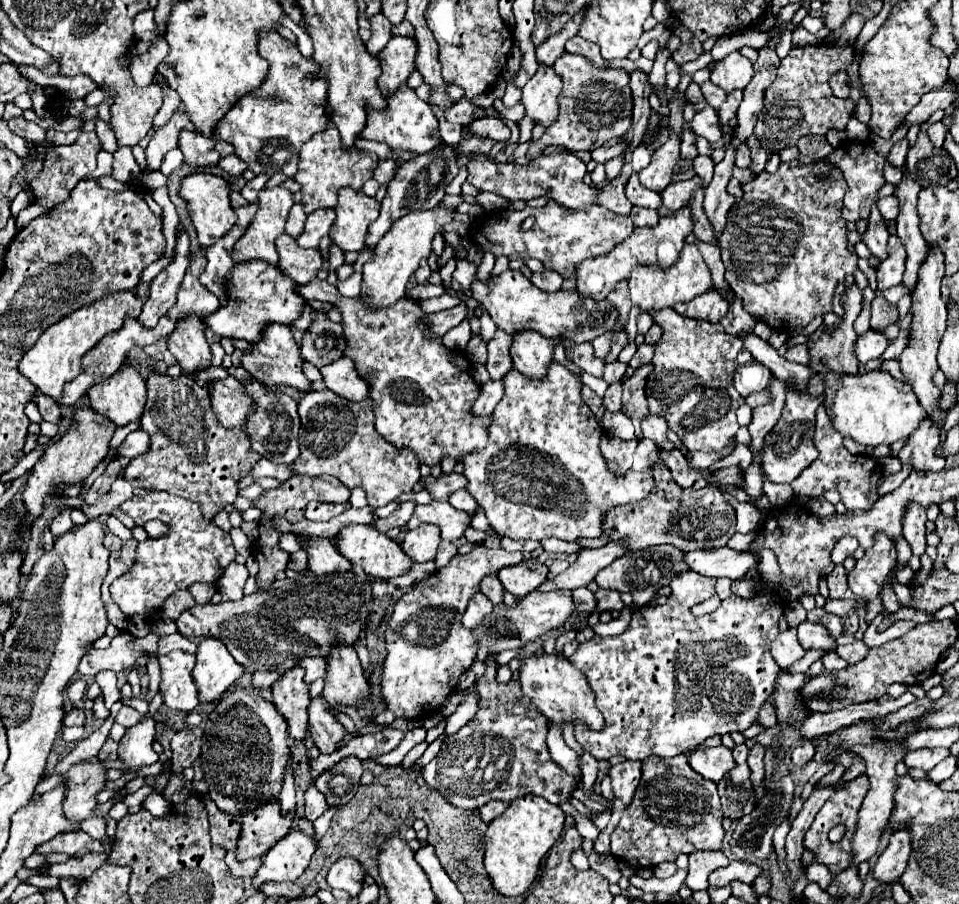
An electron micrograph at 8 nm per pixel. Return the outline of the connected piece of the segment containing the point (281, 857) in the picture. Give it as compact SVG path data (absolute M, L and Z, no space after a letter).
M293 830L283 840L279 840L263 858L259 872L253 878L253 886L263 882L293 882L309 866L309 860L317 848L317 840L303 830Z

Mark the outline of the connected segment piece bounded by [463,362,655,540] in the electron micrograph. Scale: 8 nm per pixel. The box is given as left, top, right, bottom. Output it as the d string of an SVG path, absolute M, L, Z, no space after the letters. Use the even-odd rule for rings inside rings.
M553 362L549 366L549 374L543 380L531 380L527 376L523 376L519 370L511 370L505 378L505 396L501 398L501 402L495 406L493 410L493 424L489 428L489 444L483 452L473 452L469 456L463 458L465 464L465 478L469 480L467 490L469 494L477 500L477 504L485 510L485 516L491 524L491 528L501 536L501 538L511 538L511 540L543 540L543 538L559 538L559 540L581 540L581 538L599 538L603 534L603 516L621 504L629 504L629 502L637 502L643 500L651 494L651 490L655 488L655 482L651 480L651 474L641 474L635 470L627 470L625 474L615 474L607 468L607 460L603 458L603 454L599 452L599 440L603 438L603 428L597 422L595 414L587 408L587 404L581 400L581 380L571 374L565 366Z

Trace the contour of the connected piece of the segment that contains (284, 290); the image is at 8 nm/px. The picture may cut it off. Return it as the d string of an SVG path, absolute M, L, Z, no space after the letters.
M251 260L237 264L229 274L229 304L221 306L215 314L205 318L205 324L217 336L241 338L257 344L263 336L267 324L287 324L291 326L307 306L307 300L297 292L297 284L283 274L277 266L265 264L263 260Z

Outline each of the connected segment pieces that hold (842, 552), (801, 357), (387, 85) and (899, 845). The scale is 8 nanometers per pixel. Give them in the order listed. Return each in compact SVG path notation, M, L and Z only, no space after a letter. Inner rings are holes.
M845 536L845 538L841 538L841 540L835 544L835 548L833 548L833 552L831 552L831 558L833 558L835 564L843 564L843 560L845 560L847 556L853 556L853 552L855 552L857 548L859 548L857 538Z
M795 344L795 346L789 346L787 352L785 352L785 358L787 358L789 362L797 362L797 364L809 364L809 362L811 362L807 344Z
M393 36L389 44L377 54L383 74L377 80L377 86L383 96L393 96L399 86L407 84L409 76L415 72L417 44L413 38Z
M901 828L895 830L889 838L889 846L887 850L879 856L877 864L875 864L875 872L873 876L881 882L893 882L895 878L899 878L909 862L911 856L911 832L909 828Z

